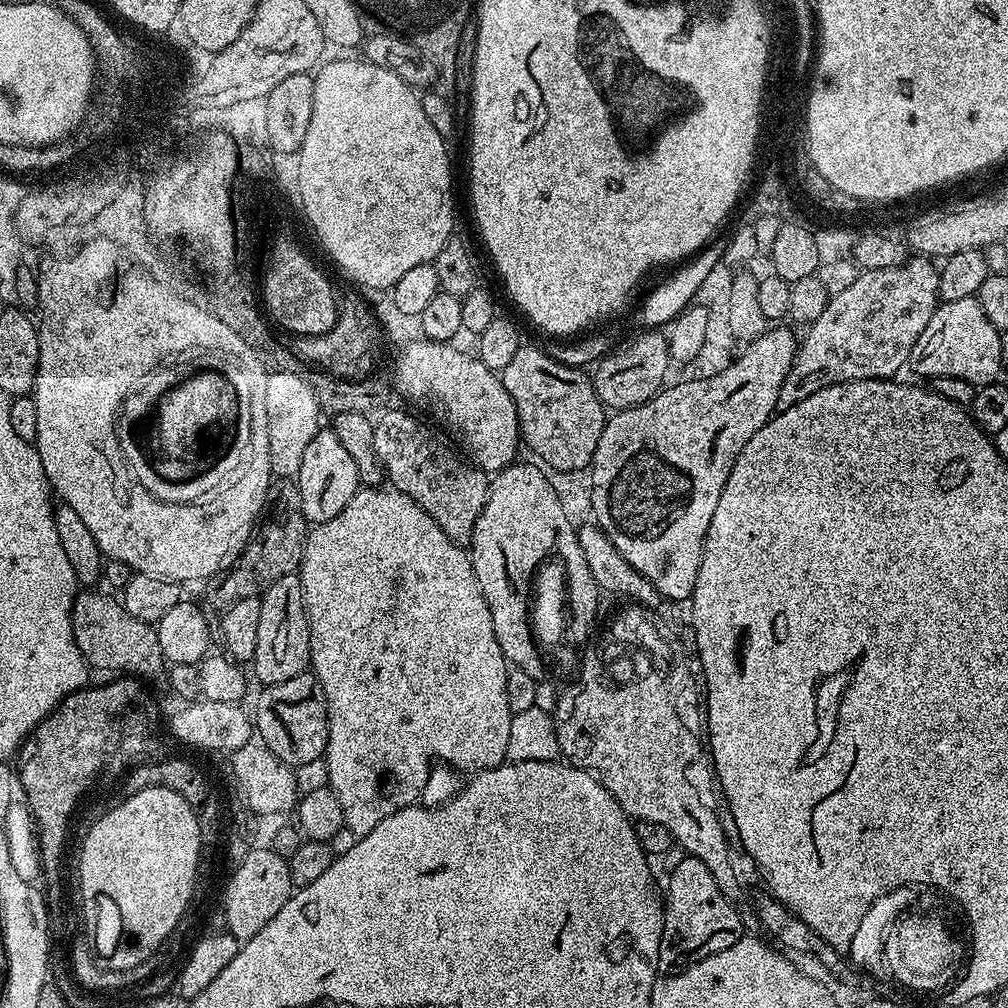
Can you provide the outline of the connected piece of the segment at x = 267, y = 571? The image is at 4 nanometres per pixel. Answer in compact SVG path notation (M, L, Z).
M292 478L273 479L251 540L245 544L240 557L223 573L222 578L213 579L207 585L209 588L204 592L208 599L207 607L223 610L234 606L234 602L242 602L242 598L261 597L271 584L278 582L278 578L293 575L302 562L305 535L306 521L302 514L299 483Z

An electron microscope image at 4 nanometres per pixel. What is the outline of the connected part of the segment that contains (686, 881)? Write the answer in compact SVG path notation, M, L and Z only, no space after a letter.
M687 854L681 857L668 876L668 889L662 892L664 925L656 970L665 976L686 970L694 966L694 962L702 962L702 958L718 954L718 950L727 950L746 932L737 905L729 902L726 894L718 890L714 874L706 870L706 862Z

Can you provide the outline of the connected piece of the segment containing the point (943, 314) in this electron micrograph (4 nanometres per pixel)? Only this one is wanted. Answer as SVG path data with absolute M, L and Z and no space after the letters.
M975 296L946 301L937 307L926 330L918 334L918 342L914 342L908 364L918 375L926 378L949 376L965 379L975 386L995 384L1001 379L1000 367L1004 364L1004 348L1000 345L1000 336L1001 329L993 326L990 318L982 314L982 306Z

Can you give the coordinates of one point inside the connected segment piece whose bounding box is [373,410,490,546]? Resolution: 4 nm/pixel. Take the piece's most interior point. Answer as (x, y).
(415, 461)

